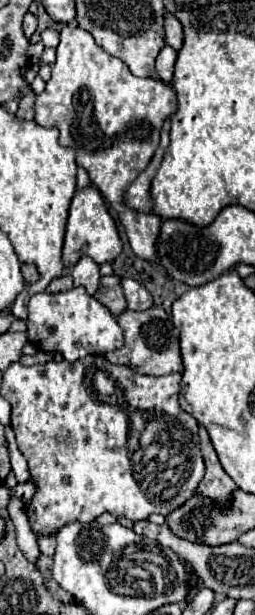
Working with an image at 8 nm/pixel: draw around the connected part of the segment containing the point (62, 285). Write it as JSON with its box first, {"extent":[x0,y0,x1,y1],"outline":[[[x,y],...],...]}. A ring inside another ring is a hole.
{"extent":[46,273,72,293],"outline":[[[68,273],[62,275],[62,277],[58,277],[58,279],[54,279],[54,281],[46,287],[48,293],[60,293],[60,291],[68,291],[68,289],[72,289],[72,277],[70,277]]]}

